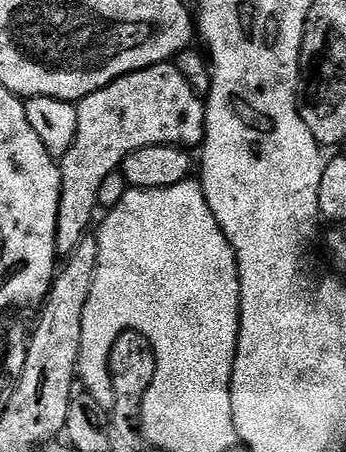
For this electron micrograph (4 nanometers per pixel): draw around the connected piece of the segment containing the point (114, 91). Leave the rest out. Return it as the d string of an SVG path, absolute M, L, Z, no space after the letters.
M173 62L157 63L148 69L140 69L134 71L131 75L125 75L115 81L109 83L104 89L100 89L96 93L92 93L88 97L77 100L78 120L76 121L76 141L72 141L72 149L68 149L68 153L60 161L62 168L62 188L60 189L60 213L56 217L56 249L59 256L65 257L71 255L76 249L76 245L80 245L80 241L87 238L90 222L94 219L94 211L96 212L96 204L98 202L98 190L100 184L104 181L104 177L115 174L121 168L122 162L128 157L128 153L132 153L136 149L144 149L148 145L164 145L165 147L185 147L194 149L201 144L206 137L206 109L204 106L203 96L197 95L192 89L192 85L188 85L188 81L184 81L184 73L180 73L180 69Z

